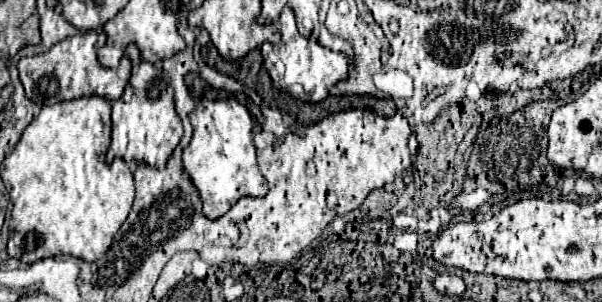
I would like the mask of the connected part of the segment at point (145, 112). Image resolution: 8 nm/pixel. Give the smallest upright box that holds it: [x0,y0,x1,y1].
[106,44,184,170]

